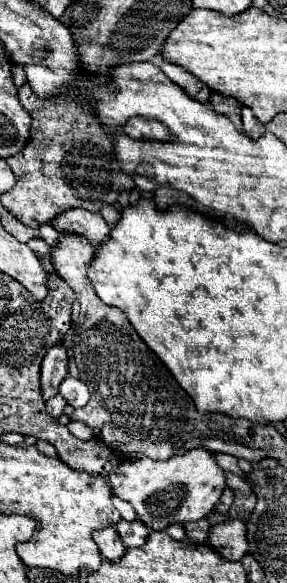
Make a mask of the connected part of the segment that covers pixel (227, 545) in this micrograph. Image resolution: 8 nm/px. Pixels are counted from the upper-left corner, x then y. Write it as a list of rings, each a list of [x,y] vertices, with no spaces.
[[[228,520],[212,526],[208,532],[208,544],[226,560],[242,560],[248,552],[244,522]]]

